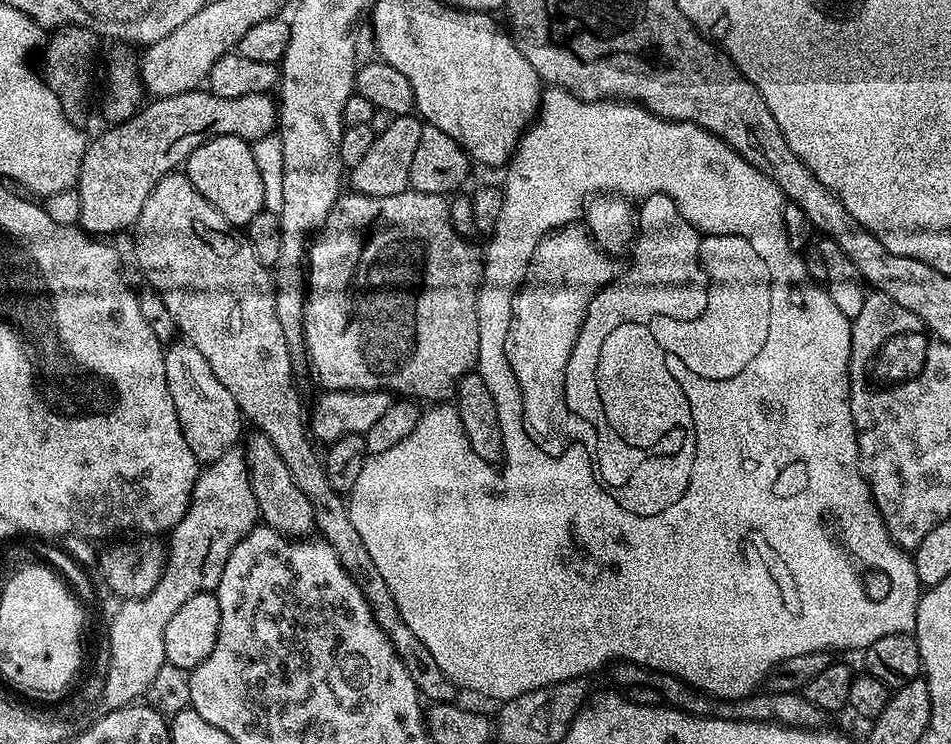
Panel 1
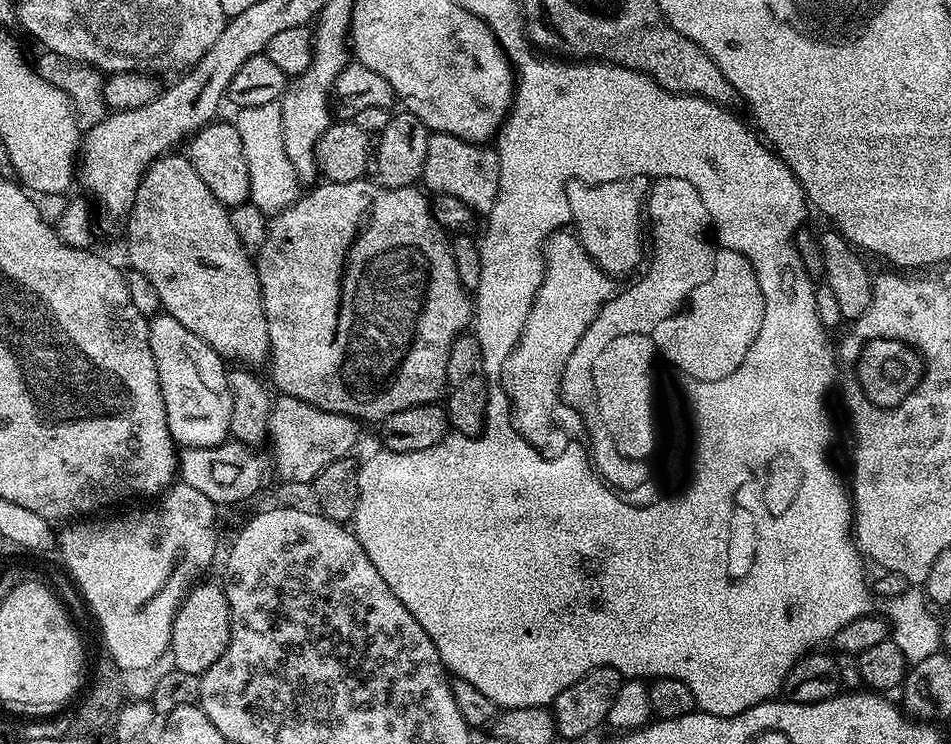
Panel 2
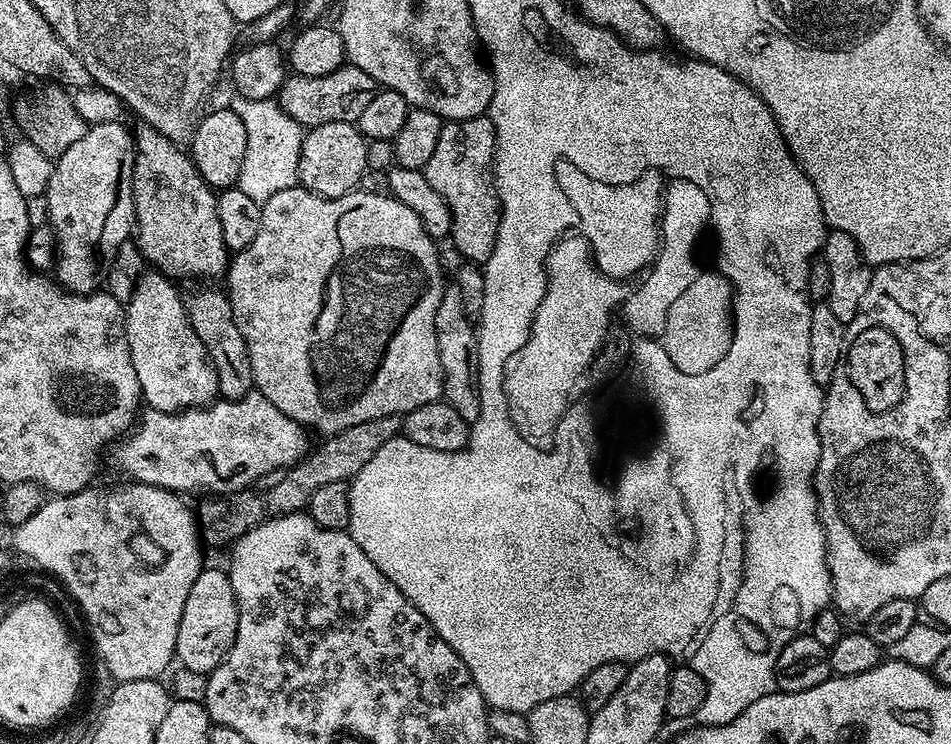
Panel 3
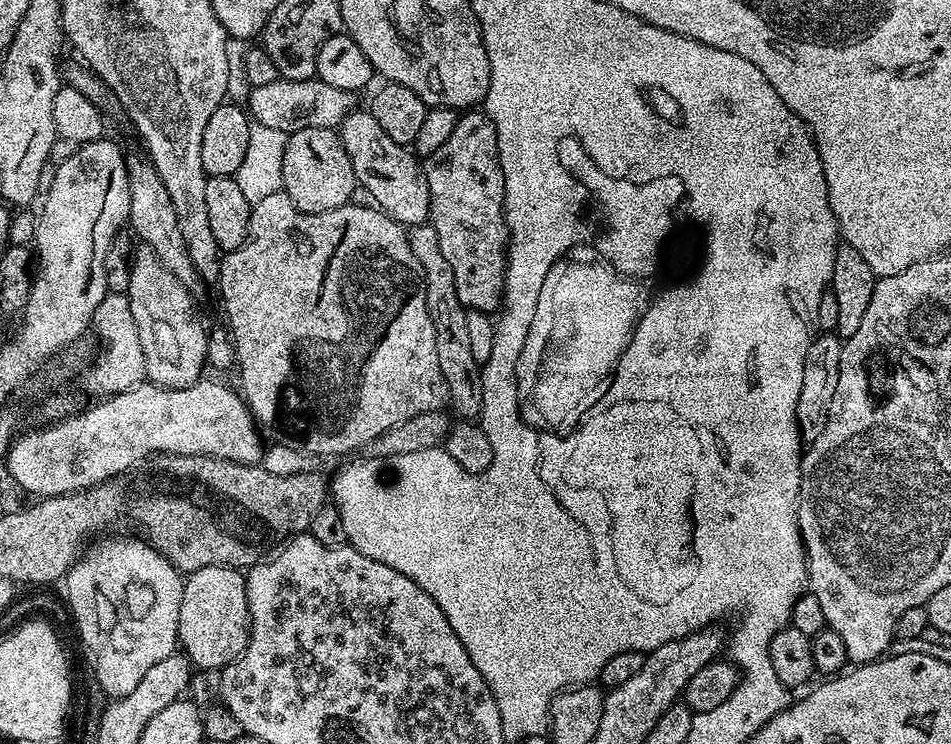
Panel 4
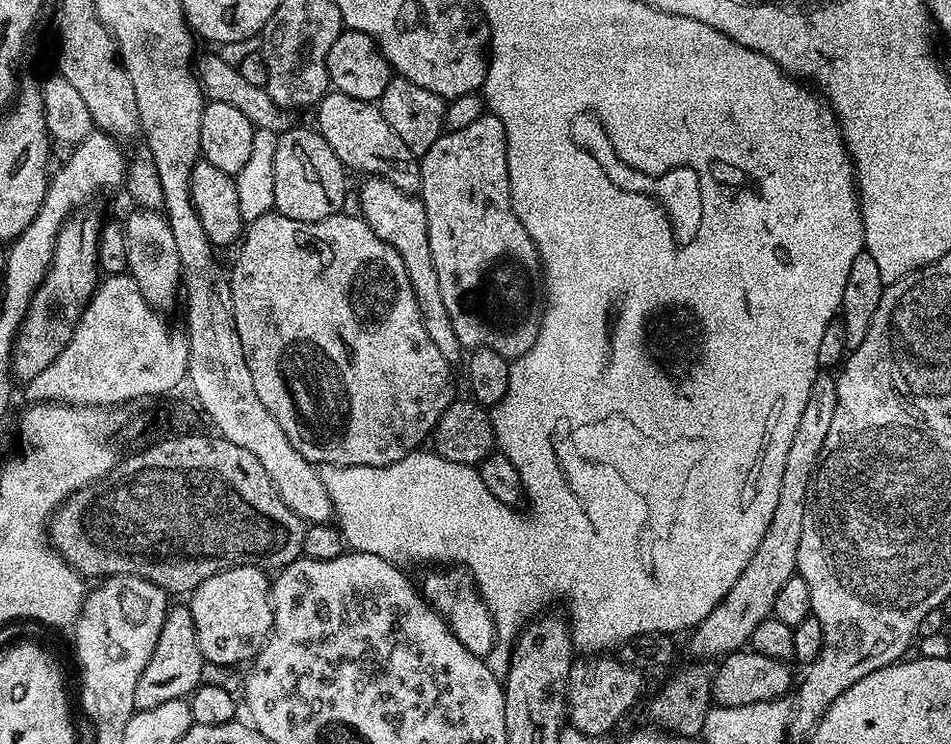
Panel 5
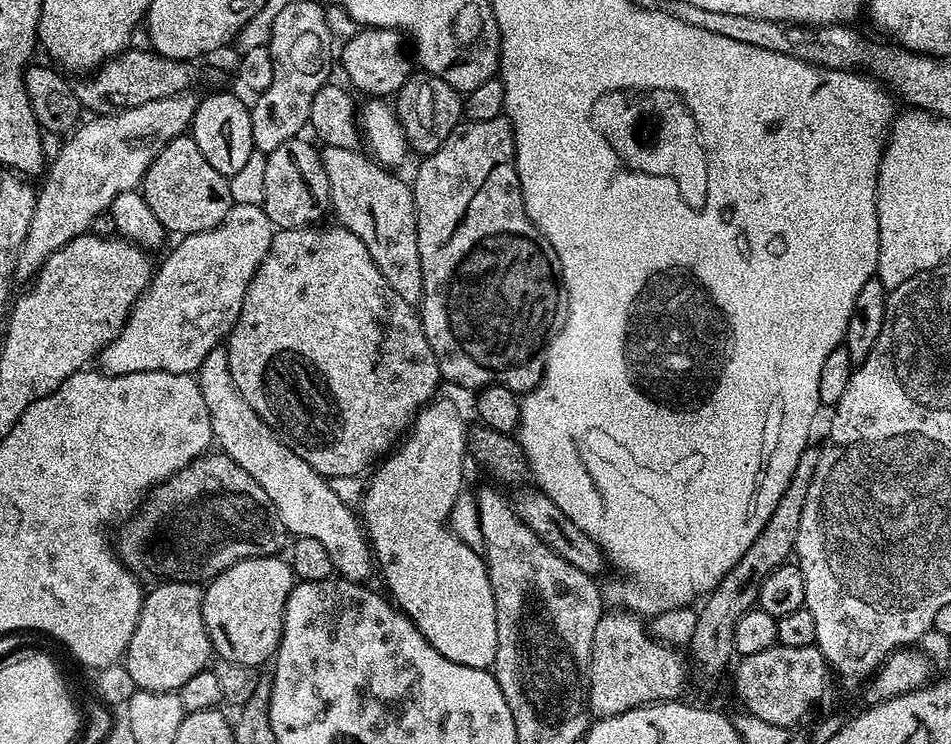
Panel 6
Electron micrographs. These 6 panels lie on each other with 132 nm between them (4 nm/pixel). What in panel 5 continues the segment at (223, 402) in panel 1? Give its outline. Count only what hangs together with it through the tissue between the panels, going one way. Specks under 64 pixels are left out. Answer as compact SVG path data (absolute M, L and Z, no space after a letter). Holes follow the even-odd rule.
M136 208L124 220L126 230L126 258L128 272L138 282L142 298L152 308L165 310L176 304L176 291L182 288L182 269L178 258L178 246L174 243L174 234L170 222L163 211L154 208Z

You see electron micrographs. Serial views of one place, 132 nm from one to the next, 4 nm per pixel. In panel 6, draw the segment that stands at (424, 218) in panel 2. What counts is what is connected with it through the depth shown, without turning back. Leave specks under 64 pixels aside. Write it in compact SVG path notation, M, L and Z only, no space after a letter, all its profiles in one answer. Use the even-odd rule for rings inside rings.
M309 226L306 228L282 228L273 235L270 250L266 258L258 266L250 286L246 290L246 298L242 302L242 310L238 314L238 322L232 327L226 337L228 350L228 365L230 378L234 378L234 386L246 398L248 405L272 428L272 431L283 440L284 444L302 462L310 462L314 470L322 477L334 476L359 477L363 468L371 469L381 458L388 455L412 426L421 408L432 403L436 392L442 385L440 367L434 358L434 350L430 350L430 342L426 342L426 334L420 325L420 317L414 311L413 305L408 304L394 290L390 290L390 282L382 278L382 270L370 258L370 250L348 228L320 228L324 226Z

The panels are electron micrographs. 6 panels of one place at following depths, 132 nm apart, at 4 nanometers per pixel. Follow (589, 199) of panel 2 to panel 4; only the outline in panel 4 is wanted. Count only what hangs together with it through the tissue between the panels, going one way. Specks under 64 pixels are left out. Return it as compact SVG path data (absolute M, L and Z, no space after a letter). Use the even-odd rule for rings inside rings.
M571 139L567 147L560 151L562 166L572 171L580 182L591 192L604 208L606 226L598 240L601 256L615 270L624 268L626 272L650 272L654 266L654 256L660 240L668 230L668 218L674 202L685 197L684 183L677 176L652 179L648 183L627 182L625 179L611 178L595 166L578 140Z

